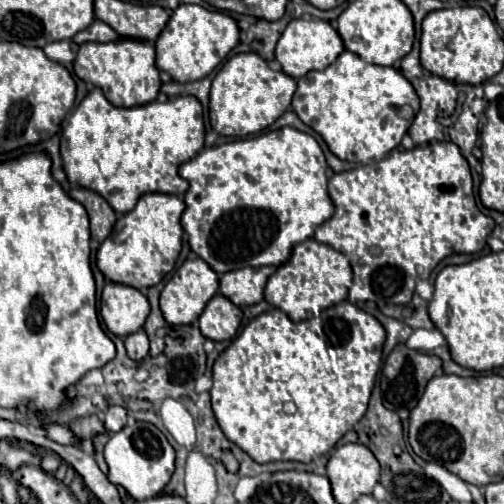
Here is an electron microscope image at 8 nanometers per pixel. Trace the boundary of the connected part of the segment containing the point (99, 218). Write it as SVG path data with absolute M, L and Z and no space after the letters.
M72 188L68 196L86 208L88 218L90 218L90 236L96 242L102 242L110 234L116 222L116 212L108 206L108 202L104 202L104 198L100 198L100 194L92 190Z

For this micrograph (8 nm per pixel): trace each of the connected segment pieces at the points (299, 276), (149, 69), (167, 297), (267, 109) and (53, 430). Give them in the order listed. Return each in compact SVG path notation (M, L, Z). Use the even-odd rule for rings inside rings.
M310 238L298 244L292 250L290 260L278 266L272 278L268 278L268 284L264 288L264 298L268 304L284 310L290 320L300 322L318 314L328 306L346 300L350 284L352 284L352 268L348 258L342 252Z
M120 38L114 42L98 44L98 42L86 42L80 46L76 60L74 60L74 74L84 80L86 84L94 84L102 88L108 102L114 106L142 106L152 100L156 100L160 90L160 72L156 68L156 50L152 42L146 40L128 40Z
M188 258L166 282L160 294L160 310L170 324L192 324L202 314L208 300L218 292L218 274L200 258Z
M254 52L236 54L220 68L210 88L210 126L222 136L244 138L262 132L278 120L288 108L296 92L296 80L284 72L268 68L266 60Z
M46 424L46 430L48 430L48 438L56 440L58 444L78 444L78 440L74 438L74 434L72 434L70 428L66 428L66 426Z

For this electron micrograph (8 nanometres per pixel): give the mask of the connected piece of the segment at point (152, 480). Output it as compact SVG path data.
M136 422L136 426L124 426L120 432L114 432L110 436L110 440L104 446L104 460L110 468L108 478L112 484L120 484L126 488L126 492L136 498L136 500L148 500L158 496L166 484L170 482L172 474L174 474L174 460L176 460L176 450L172 448L172 444L166 440L166 436L150 422Z

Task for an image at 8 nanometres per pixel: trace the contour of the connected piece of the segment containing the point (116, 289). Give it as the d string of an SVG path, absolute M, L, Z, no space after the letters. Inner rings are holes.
M106 282L100 314L106 328L112 334L124 338L144 326L150 314L150 304L140 290L116 282Z

